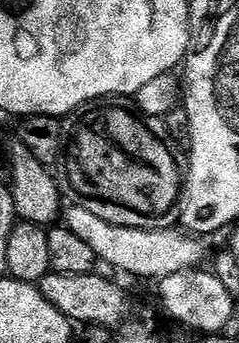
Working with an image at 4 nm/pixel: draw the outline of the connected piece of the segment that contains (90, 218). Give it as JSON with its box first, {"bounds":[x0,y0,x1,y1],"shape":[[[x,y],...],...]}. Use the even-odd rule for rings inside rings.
{"bounds":[65,204,207,280],"shape":[[[82,204],[68,205],[65,210],[65,225],[72,230],[89,248],[93,248],[100,263],[108,262],[115,270],[124,270],[135,278],[152,278],[158,280],[173,272],[193,270],[204,265],[203,257],[207,250],[203,247],[204,239],[188,234],[179,228],[166,230],[138,230],[109,224],[101,216],[93,216]],[[175,229],[175,230],[174,230]]]}

